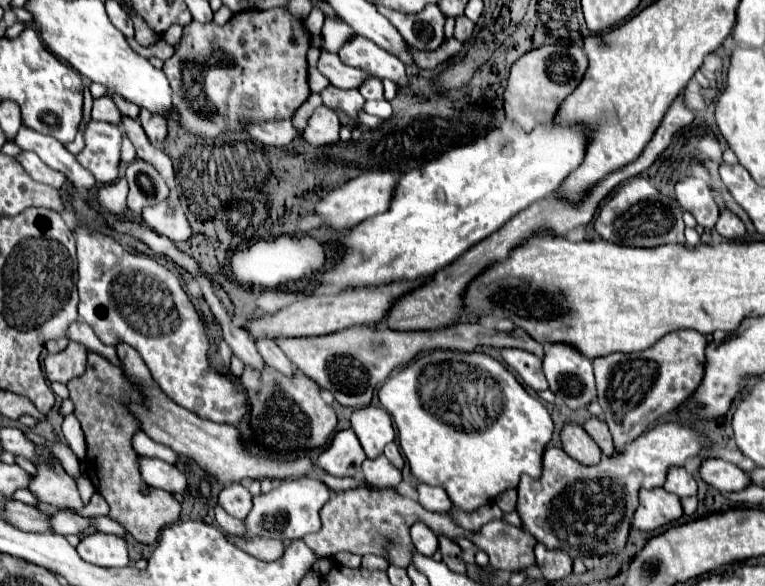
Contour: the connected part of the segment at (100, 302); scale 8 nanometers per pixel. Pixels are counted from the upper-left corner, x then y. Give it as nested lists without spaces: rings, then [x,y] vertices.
[[[79,226],[79,228],[73,230],[73,234],[75,234],[75,240],[77,240],[77,272],[79,272],[77,288],[79,288],[79,298],[81,298],[81,300],[79,300],[79,318],[85,320],[85,322],[93,328],[93,332],[97,334],[97,338],[99,338],[103,344],[115,346],[117,342],[127,342],[127,344],[135,346],[135,350],[139,350],[141,358],[145,360],[147,368],[151,370],[153,380],[159,384],[159,388],[161,388],[161,390],[163,390],[175,404],[179,404],[179,406],[183,406],[183,408],[195,412],[197,416],[201,416],[201,418],[205,418],[205,420],[211,420],[211,422],[237,424],[237,422],[245,416],[245,412],[247,412],[247,398],[245,398],[243,388],[241,388],[239,384],[233,384],[229,378],[225,378],[225,376],[219,374],[215,368],[211,368],[209,358],[207,358],[209,342],[207,342],[207,338],[205,338],[203,326],[201,326],[201,322],[199,322],[199,316],[197,316],[197,312],[195,312],[195,308],[193,308],[189,296],[185,294],[185,290],[181,292],[181,282],[179,282],[179,278],[177,278],[173,272],[169,272],[165,266],[157,264],[155,258],[151,256],[140,253],[127,254],[127,252],[123,250],[123,246],[121,246],[117,240],[113,240],[109,234],[103,234],[103,232],[99,232],[99,230],[91,228],[91,226]]]

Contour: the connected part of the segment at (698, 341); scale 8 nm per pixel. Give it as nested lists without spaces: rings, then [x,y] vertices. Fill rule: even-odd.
[[[675,330],[649,350],[631,354],[609,354],[593,360],[597,402],[611,430],[617,450],[641,436],[659,416],[671,412],[699,386],[705,362],[705,336],[695,330]]]

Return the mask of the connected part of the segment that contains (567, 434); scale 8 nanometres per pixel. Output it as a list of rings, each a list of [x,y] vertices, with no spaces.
[[[567,424],[561,430],[561,442],[563,442],[563,450],[571,458],[579,460],[585,466],[591,466],[591,464],[599,462],[599,458],[601,458],[599,446],[593,442],[593,438],[579,424]]]

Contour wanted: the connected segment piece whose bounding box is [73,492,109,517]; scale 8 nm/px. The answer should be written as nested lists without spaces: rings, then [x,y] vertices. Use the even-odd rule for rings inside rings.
[[[95,492],[93,495],[86,506],[81,510],[73,509],[73,511],[83,517],[108,515],[109,506],[105,499],[98,492]]]

